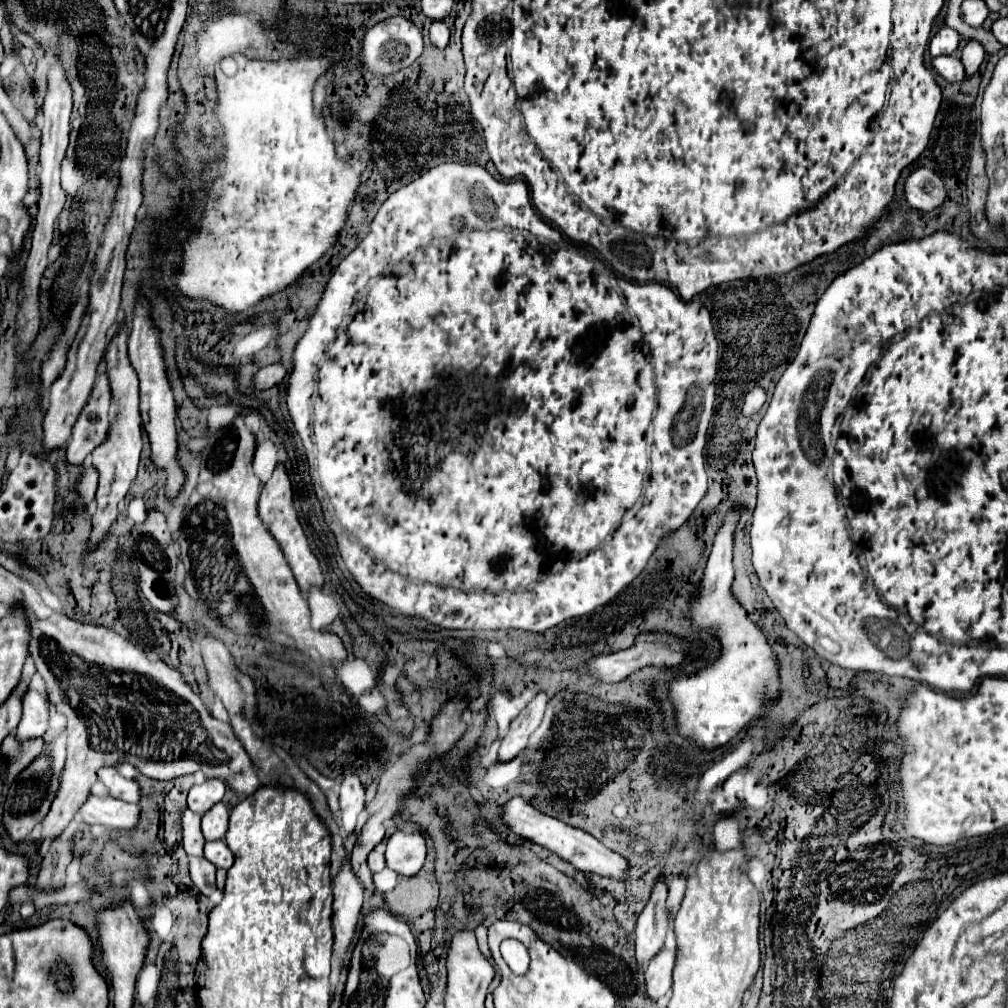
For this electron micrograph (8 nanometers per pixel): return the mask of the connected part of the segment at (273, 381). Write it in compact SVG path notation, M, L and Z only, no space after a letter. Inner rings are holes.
M274 363L274 365L268 365L268 367L262 367L256 377L254 377L254 387L256 389L270 389L278 383L282 383L282 379L288 375L286 367L282 363Z

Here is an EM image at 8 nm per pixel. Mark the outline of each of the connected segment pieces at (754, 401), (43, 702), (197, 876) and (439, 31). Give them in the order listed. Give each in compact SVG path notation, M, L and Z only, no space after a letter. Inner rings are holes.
M754 387L754 389L746 395L742 411L744 411L744 415L754 415L764 403L766 403L766 391L764 391L762 387Z
M30 689L22 701L22 721L16 729L16 737L20 741L32 739L32 737L42 737L48 729L48 717L50 717L50 703L48 695Z
M188 857L190 859L190 877L200 893L210 895L216 889L216 867L208 863L204 857Z
M434 21L430 27L430 41L432 45L436 45L438 49L444 49L448 45L450 39L450 29L446 27L444 21Z

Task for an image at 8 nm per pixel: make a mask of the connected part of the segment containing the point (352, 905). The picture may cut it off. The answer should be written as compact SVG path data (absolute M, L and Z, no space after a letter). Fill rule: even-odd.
M360 827L352 831L352 835L344 837L344 849L346 849L346 859L344 865L340 865L338 875L334 877L334 915L332 915L332 925L334 925L334 965L336 969L342 967L342 953L352 941L356 921L360 915L362 899L364 899L364 885L356 877L350 865L350 855L352 847L356 845L356 839L360 835Z

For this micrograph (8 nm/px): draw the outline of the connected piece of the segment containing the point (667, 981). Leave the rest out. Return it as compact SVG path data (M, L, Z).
M678 947L658 951L650 959L648 967L644 969L646 991L648 991L648 997L654 1001L664 997L672 989L672 969L676 963L676 951L678 951Z

